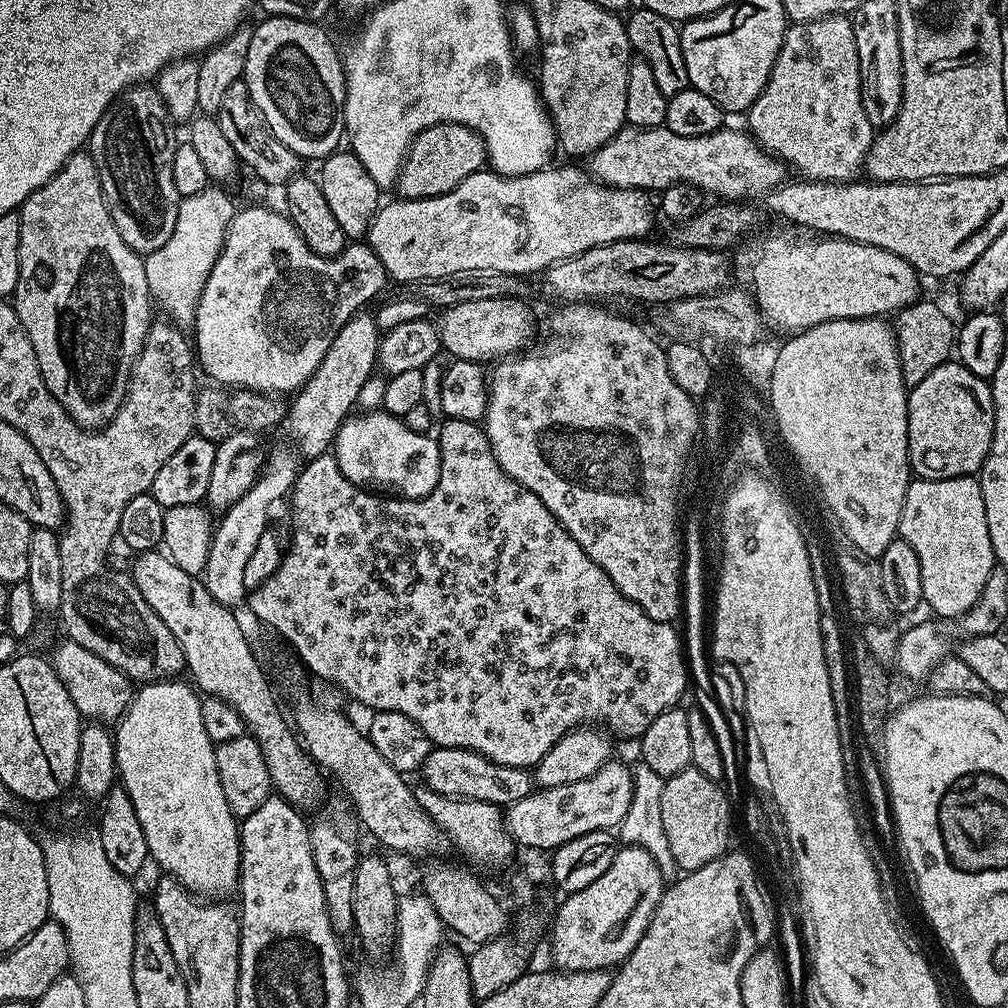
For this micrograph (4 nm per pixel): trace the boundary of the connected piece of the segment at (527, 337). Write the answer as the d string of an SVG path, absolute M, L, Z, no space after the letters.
M511 296L458 302L454 306L443 309L439 316L441 349L445 353L449 352L449 357L458 360L496 362L501 358L523 353L531 345L528 343L536 332L531 310L520 301L520 298Z

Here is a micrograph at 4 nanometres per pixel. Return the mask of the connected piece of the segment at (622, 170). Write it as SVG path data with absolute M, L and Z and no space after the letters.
M625 126L620 133L606 146L602 146L590 157L590 172L600 183L610 188L639 188L641 190L663 190L671 184L692 184L705 194L711 194L716 198L727 198L736 202L741 198L752 198L748 196L763 197L765 192L771 192L773 188L779 188L785 179L786 168L781 161L771 157L747 131L739 132L736 128L722 126L716 132L702 134L701 136L683 136L674 134L667 126L659 128L633 128Z

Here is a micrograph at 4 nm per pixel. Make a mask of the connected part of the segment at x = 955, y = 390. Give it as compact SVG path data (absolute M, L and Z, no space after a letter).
M959 362L938 366L922 382L911 385L908 393L908 465L922 480L945 480L976 476L990 454L994 438L994 398L992 385L985 377L970 374Z

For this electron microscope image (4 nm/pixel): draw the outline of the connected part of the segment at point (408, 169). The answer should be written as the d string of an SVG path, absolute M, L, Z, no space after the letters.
M435 124L419 132L412 140L412 147L404 157L404 165L400 168L400 177L395 187L400 188L399 195L405 200L441 196L454 190L462 178L470 178L470 174L481 171L487 159L488 149L474 129L461 124Z

